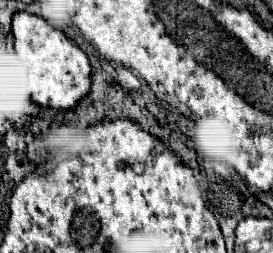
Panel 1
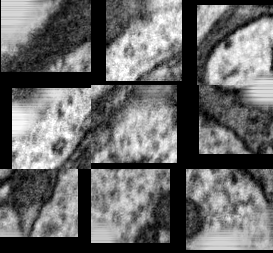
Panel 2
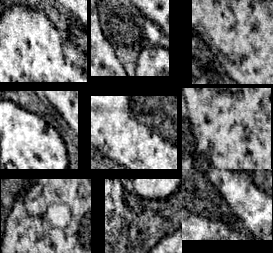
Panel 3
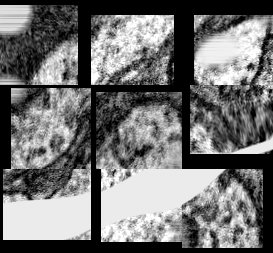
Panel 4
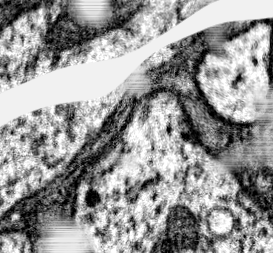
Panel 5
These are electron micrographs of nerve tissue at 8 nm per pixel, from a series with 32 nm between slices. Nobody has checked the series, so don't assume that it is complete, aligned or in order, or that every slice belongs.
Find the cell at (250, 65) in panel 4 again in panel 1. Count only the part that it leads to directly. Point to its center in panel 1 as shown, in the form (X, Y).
(51, 72)

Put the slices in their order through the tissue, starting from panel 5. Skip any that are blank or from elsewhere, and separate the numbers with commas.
5, 3, 2, 4, 1

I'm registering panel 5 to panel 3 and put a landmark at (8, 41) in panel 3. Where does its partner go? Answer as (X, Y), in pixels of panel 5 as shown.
(171, 136)

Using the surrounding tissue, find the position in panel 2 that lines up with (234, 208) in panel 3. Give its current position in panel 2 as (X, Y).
(37, 40)

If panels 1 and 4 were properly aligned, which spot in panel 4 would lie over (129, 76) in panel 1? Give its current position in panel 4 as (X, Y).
(129, 73)

